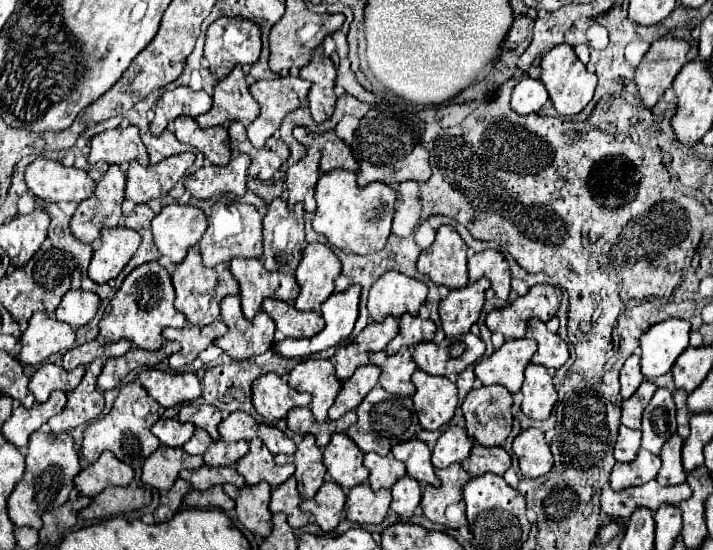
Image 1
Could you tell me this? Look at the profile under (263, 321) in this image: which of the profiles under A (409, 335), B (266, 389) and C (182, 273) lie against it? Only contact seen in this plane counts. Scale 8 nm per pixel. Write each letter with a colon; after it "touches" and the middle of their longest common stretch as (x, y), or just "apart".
A: apart
B: apart
C: touches (221, 300)

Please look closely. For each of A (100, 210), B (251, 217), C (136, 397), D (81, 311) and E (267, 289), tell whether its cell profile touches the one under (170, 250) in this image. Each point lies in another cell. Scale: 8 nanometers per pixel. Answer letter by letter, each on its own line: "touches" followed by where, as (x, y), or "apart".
A: apart
B: touches (203, 232)
C: apart
D: apart
E: apart

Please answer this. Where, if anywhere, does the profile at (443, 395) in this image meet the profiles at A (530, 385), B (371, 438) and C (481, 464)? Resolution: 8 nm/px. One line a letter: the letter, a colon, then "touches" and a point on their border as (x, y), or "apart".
A: apart
B: touches (415, 411)
C: apart

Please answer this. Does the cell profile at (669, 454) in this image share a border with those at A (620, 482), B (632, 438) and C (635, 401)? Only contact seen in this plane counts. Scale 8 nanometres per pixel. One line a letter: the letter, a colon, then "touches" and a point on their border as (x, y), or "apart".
A: touches (659, 466)
B: apart
C: apart

